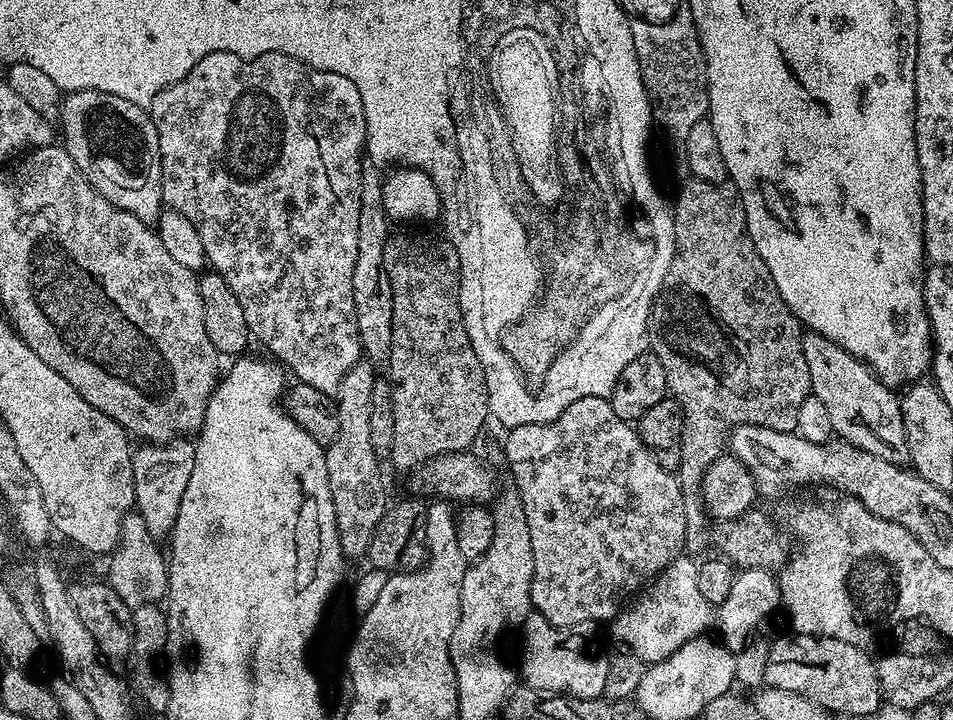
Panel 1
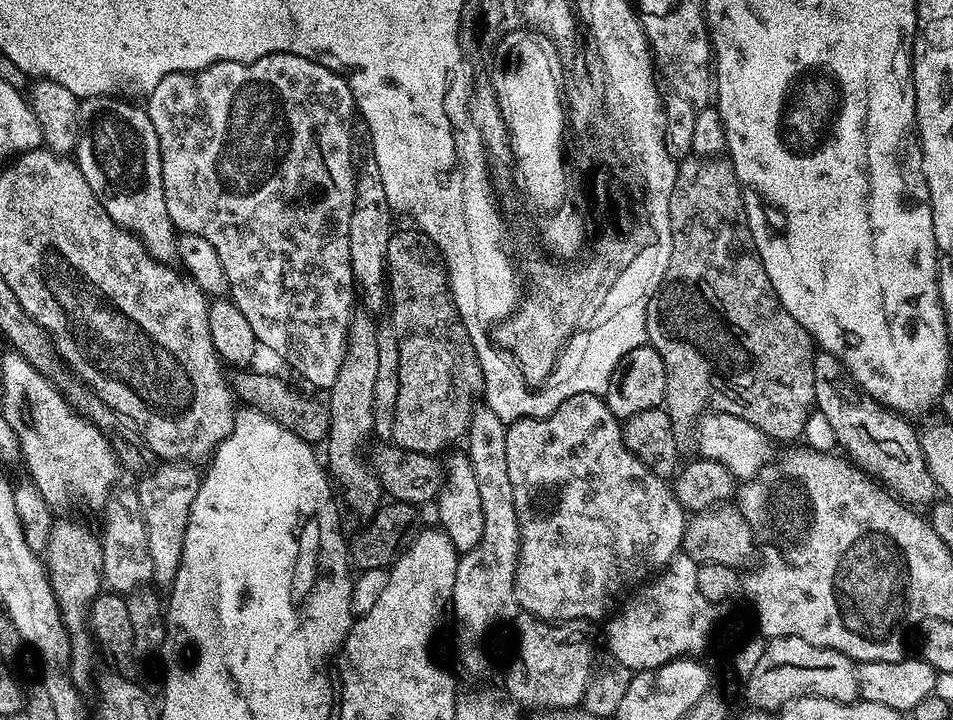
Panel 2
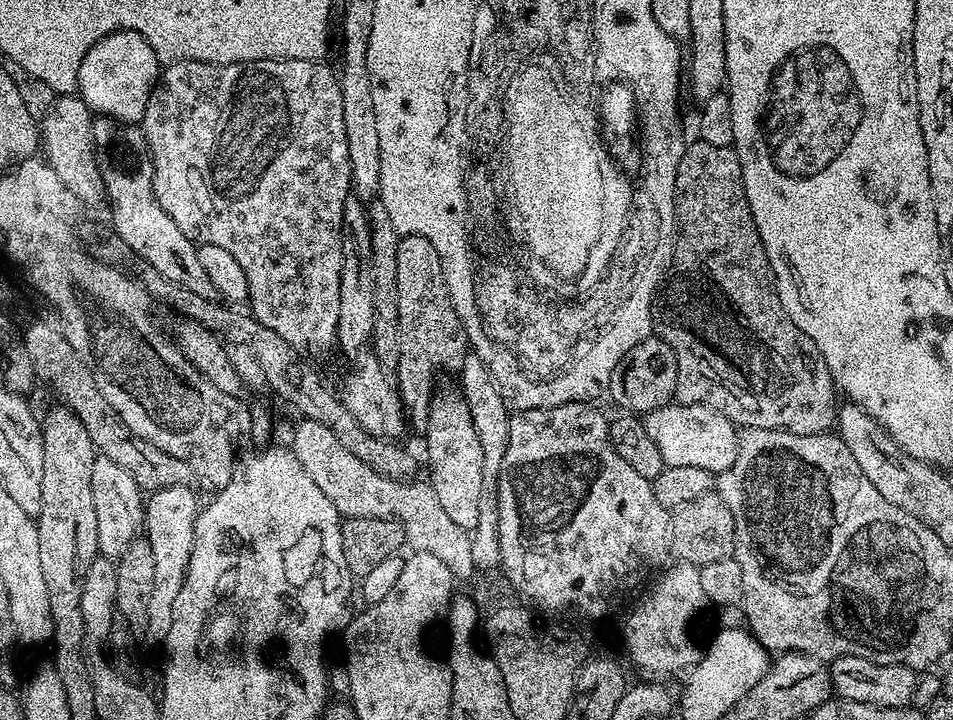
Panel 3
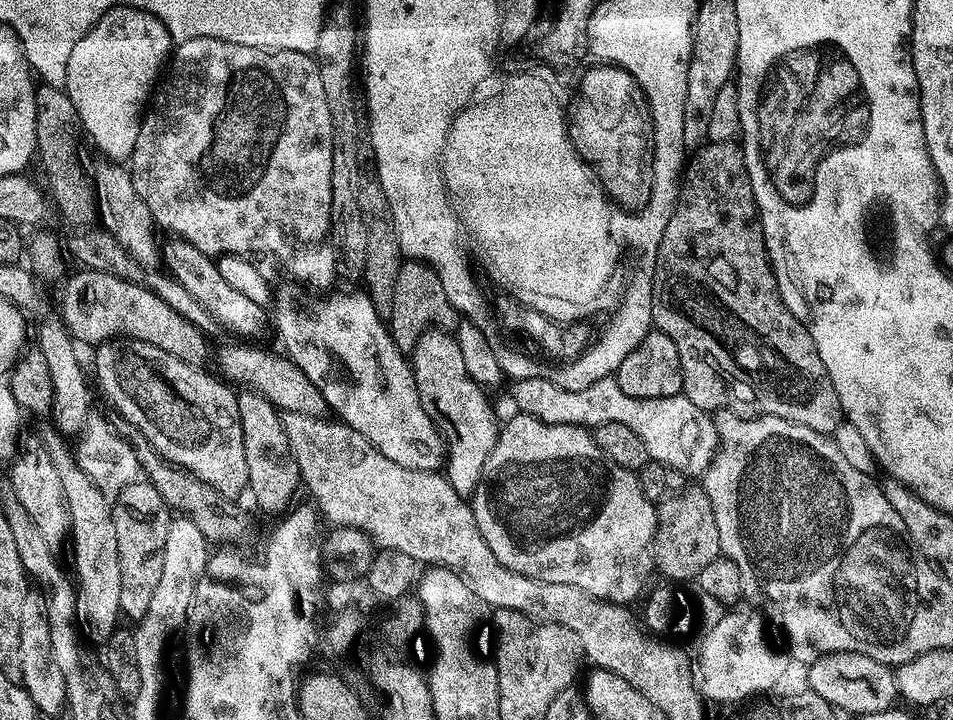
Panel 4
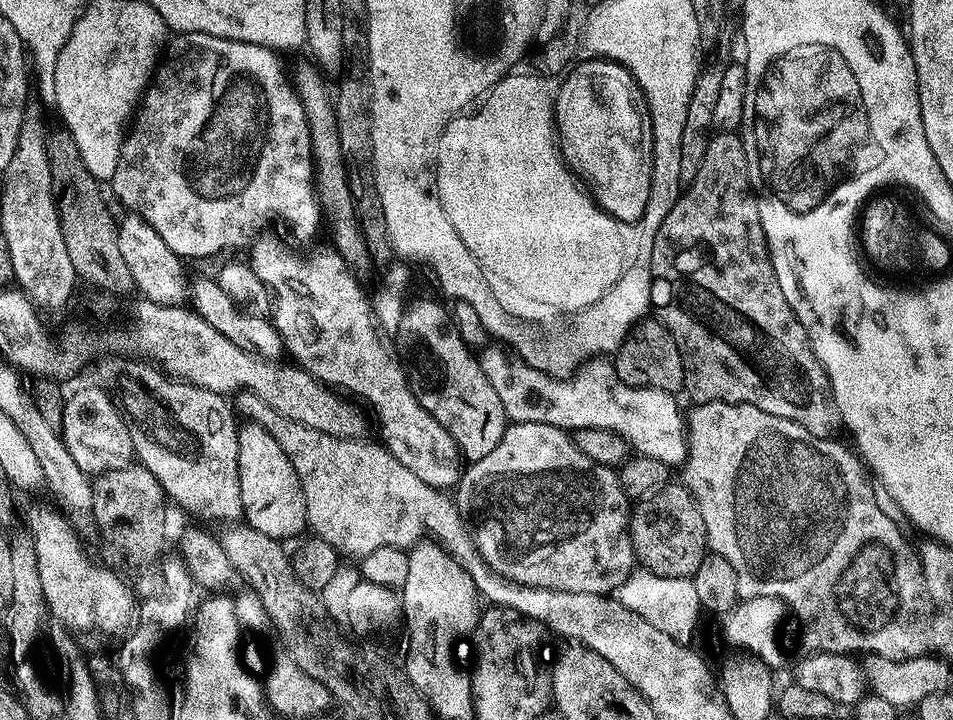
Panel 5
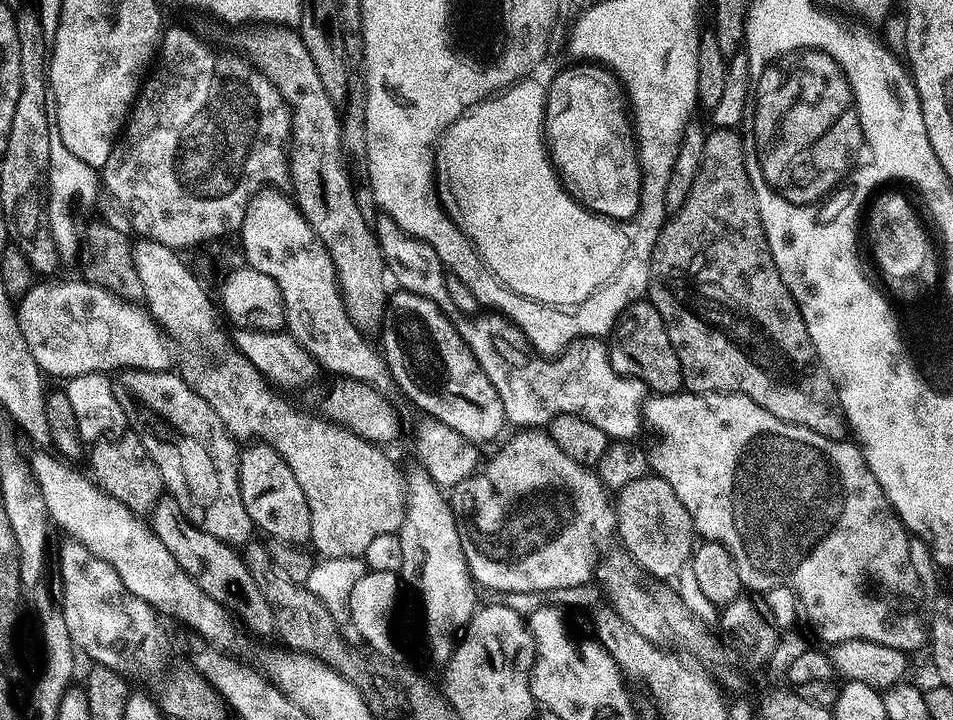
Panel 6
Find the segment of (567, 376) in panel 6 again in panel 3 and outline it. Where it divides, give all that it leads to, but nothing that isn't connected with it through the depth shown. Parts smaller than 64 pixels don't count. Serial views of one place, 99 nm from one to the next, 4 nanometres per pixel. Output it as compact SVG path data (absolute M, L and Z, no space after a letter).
M673 402L666 407L645 413L643 421L648 435L662 454L665 467L695 466L719 474L732 466L737 458L737 427L716 408L706 407L704 404Z

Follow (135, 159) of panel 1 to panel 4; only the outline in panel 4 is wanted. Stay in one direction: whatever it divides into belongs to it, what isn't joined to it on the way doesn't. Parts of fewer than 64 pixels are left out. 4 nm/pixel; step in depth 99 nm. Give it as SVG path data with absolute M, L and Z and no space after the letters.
M168 238L165 244L163 241L162 260L163 256L163 267L168 275L182 282L182 286L186 286L186 290L190 290L190 294L194 294L194 298L198 298L198 302L202 302L202 306L207 308L225 329L237 328L240 332L256 332L263 326L265 309L258 302L250 302L250 298L234 290L234 286L229 286L226 278L218 274L218 266L213 257L179 238Z

